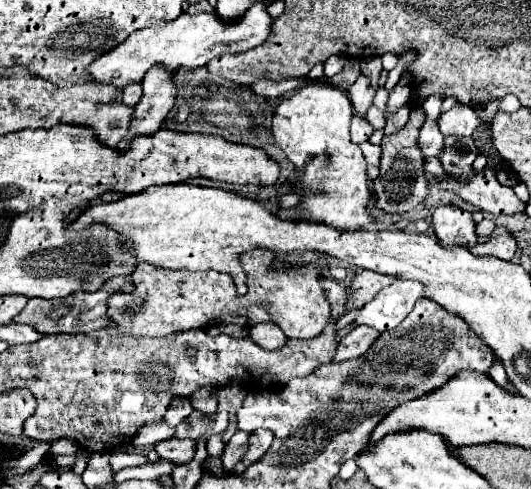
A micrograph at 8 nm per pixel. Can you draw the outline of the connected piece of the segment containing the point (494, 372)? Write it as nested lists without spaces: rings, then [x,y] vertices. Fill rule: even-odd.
[[[499,357],[493,359],[493,365],[489,367],[489,375],[491,375],[491,379],[493,379],[495,383],[499,383],[499,385],[511,389],[511,383],[507,381],[507,373],[505,373],[505,369],[503,369],[503,365],[501,365],[501,361],[499,361]]]

